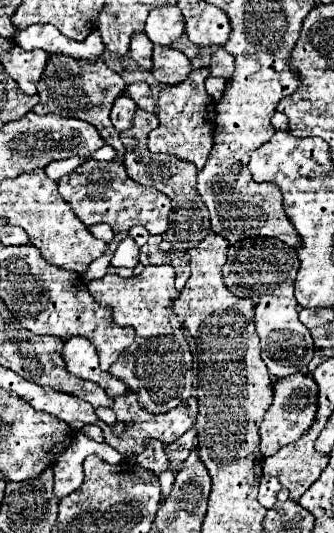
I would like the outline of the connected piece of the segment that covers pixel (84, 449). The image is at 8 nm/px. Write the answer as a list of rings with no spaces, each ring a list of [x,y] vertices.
[[[83,433],[75,435],[73,443],[59,455],[59,459],[53,465],[53,471],[55,471],[53,493],[57,499],[67,497],[69,493],[73,493],[83,483],[83,459],[91,453],[99,455],[109,465],[123,463],[123,455],[119,455],[107,443],[95,442]]]

